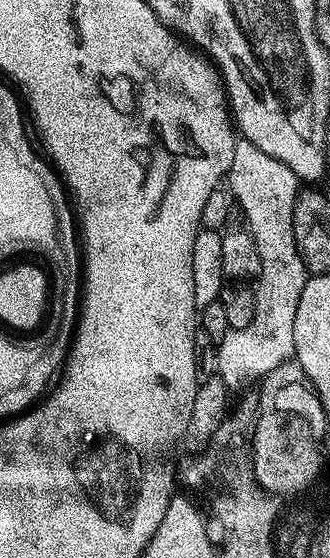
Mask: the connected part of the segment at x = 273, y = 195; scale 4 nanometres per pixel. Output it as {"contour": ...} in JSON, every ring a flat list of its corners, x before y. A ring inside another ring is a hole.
{"contour":[[239,138,235,141,233,162,228,170,226,183,233,197,234,203,243,211,245,227,251,232,253,242,256,243,257,253,260,254,261,272,254,285,257,298,257,310,244,328,231,328,225,338,217,341,215,349,215,366,217,374,224,380,228,390,235,390,246,380,258,381,277,370,282,364,288,363,294,357,295,343,293,342,293,322,297,322,297,302,301,302,301,290,305,290,305,282,309,278,307,268,301,262,301,254,297,250,297,242,293,238,293,202,301,190,298,176,285,166,285,162,277,162,277,158,269,158,265,150,257,150,253,142]]}

